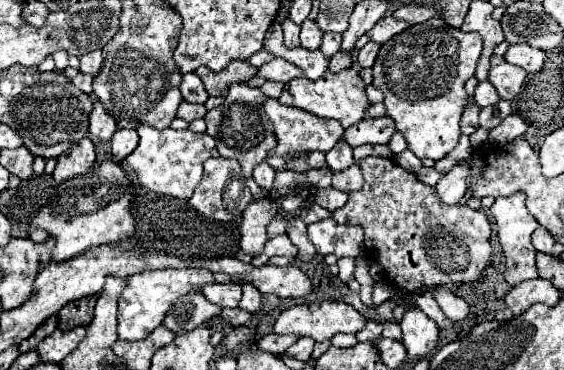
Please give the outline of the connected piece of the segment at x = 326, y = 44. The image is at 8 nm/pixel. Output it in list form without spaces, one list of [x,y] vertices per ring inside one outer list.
[[[324,33],[322,45],[320,45],[322,55],[324,57],[332,57],[340,49],[340,43],[342,43],[342,35],[340,33]]]

